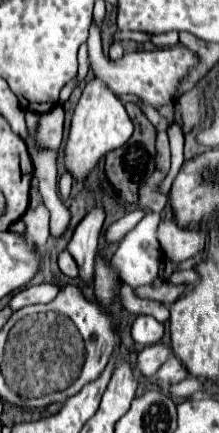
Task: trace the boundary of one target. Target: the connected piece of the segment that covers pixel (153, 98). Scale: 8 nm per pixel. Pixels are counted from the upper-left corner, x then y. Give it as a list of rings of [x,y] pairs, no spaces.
[[[92,20],[92,28],[88,32],[86,46],[88,46],[90,68],[98,80],[102,80],[114,94],[140,96],[152,108],[172,102],[178,80],[184,78],[188,74],[188,70],[198,62],[196,56],[180,44],[172,46],[172,48],[156,48],[152,52],[132,52],[132,54],[124,54],[124,58],[120,58],[120,60],[110,60],[104,56],[104,52],[100,48],[100,34],[98,34],[98,26],[94,24],[94,20]]]

